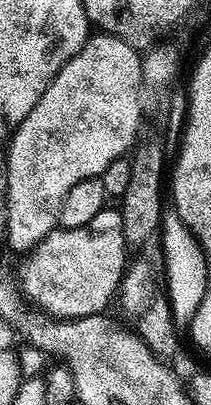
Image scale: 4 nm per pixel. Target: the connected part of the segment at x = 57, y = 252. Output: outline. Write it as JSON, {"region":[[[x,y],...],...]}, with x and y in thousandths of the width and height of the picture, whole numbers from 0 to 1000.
{"region":[[[493,516],[479,526],[460,526],[460,536],[441,536],[441,546],[422,546],[408,560],[280,560],[256,570],[237,570],[199,595],[185,598],[166,617],[142,627],[128,652],[109,659],[109,699],[100,696],[104,716],[123,723],[123,731],[161,748],[175,751],[199,765],[227,775],[256,778],[289,788],[379,788],[384,783],[422,783],[427,778],[464,778],[502,770],[507,756],[536,748],[550,736],[550,726],[564,714],[564,701],[578,694],[583,672],[602,662],[611,647],[611,602],[592,585],[592,565],[583,563],[583,523],[578,519]]]}

